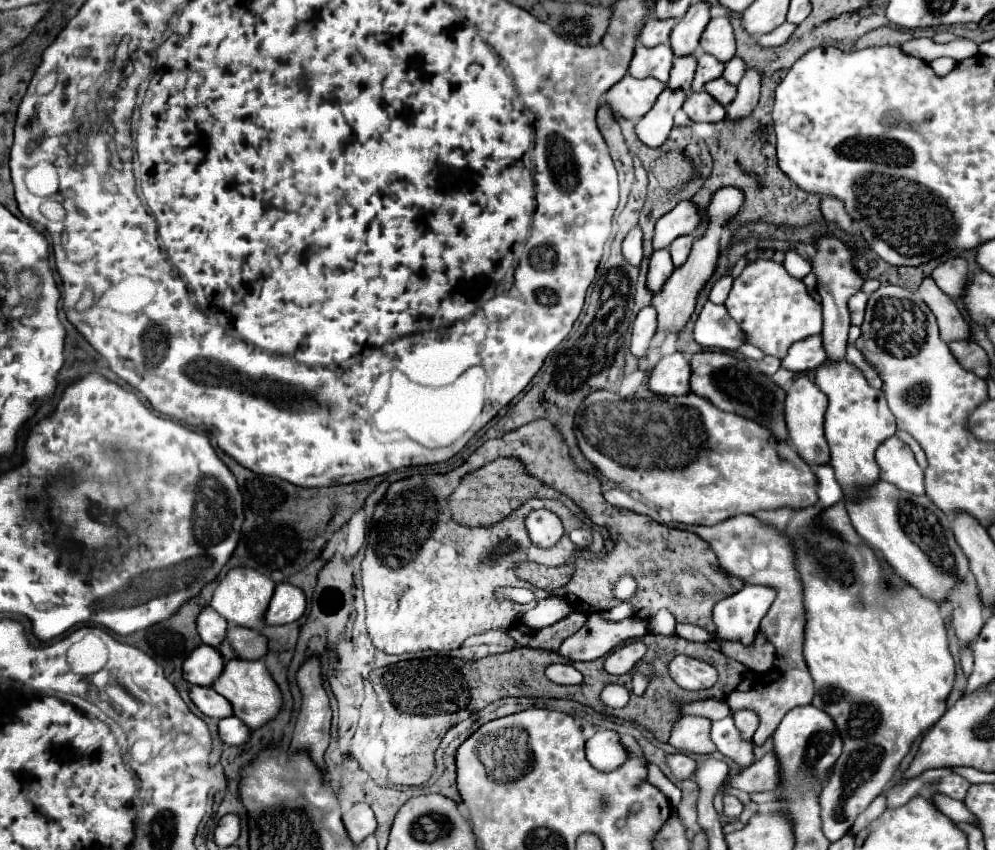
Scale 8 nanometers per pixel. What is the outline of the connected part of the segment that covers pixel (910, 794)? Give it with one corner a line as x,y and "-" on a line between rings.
949,768
925,770
921,776
905,782
901,786
893,786
887,792
887,808
903,806
915,796
923,796
923,798
931,800
931,794
935,794
935,792
947,794
949,798
963,800
969,786
971,784
965,778
953,774

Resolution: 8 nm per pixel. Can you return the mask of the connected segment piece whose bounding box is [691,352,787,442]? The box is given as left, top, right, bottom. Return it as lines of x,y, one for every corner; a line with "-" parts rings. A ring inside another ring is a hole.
701,352
691,356
691,392
711,400
719,410
739,414
743,418
751,418
759,422
761,426
769,428
773,432
773,438
783,442
787,440
787,426
785,426
785,416
783,416
783,402
785,402
785,390
777,386
769,376
761,374
755,370
753,376
753,366
745,360
739,360
731,354
723,352
-
737,366
739,366
739,382
737,382

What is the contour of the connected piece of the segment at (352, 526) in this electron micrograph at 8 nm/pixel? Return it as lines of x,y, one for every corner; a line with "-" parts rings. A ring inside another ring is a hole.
357,510
353,514
353,518
347,522
345,526
345,534
347,534
347,548
345,548
345,558
351,558
357,554
357,550
363,546
365,542
365,510

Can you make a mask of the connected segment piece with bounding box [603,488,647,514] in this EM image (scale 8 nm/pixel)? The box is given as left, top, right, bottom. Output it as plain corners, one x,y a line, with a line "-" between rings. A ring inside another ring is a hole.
611,488
611,490
605,492
603,496
605,496
605,500
607,500
611,506
617,506
617,508
623,508
623,510
631,510
631,512
643,512
643,514
647,512
641,502
633,500
633,498
631,498
625,490
621,490
621,488

